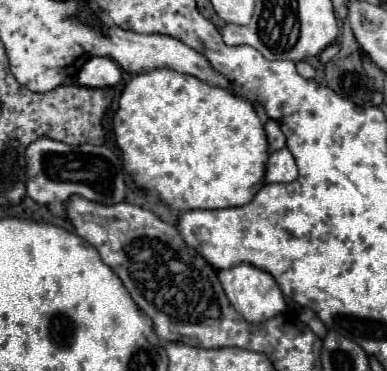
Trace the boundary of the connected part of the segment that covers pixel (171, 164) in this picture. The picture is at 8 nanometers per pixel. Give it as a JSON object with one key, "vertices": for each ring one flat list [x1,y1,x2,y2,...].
{"vertices":[[158,68,134,76,122,96,114,116,114,134,122,150,124,168,134,182,148,190,158,190,160,198,182,212,198,208,232,208,252,200,264,180,268,142,254,104,230,90,210,86,194,76,170,68]]}

